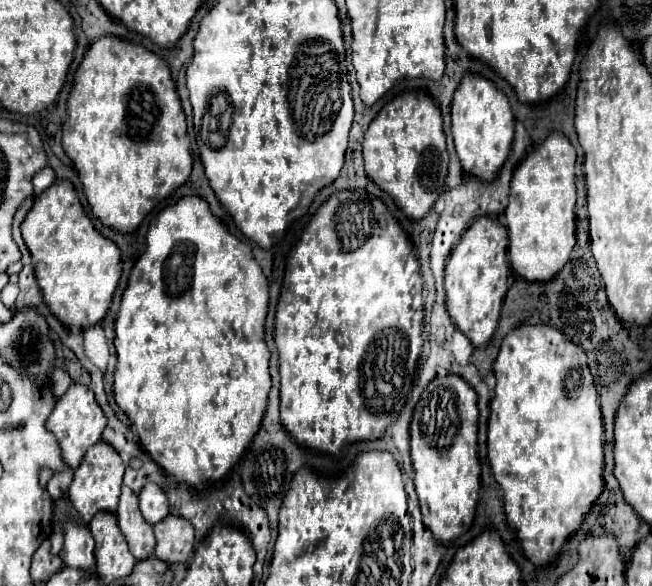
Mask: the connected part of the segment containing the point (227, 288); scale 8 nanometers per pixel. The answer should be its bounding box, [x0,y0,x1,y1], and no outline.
[115,195,271,487]

